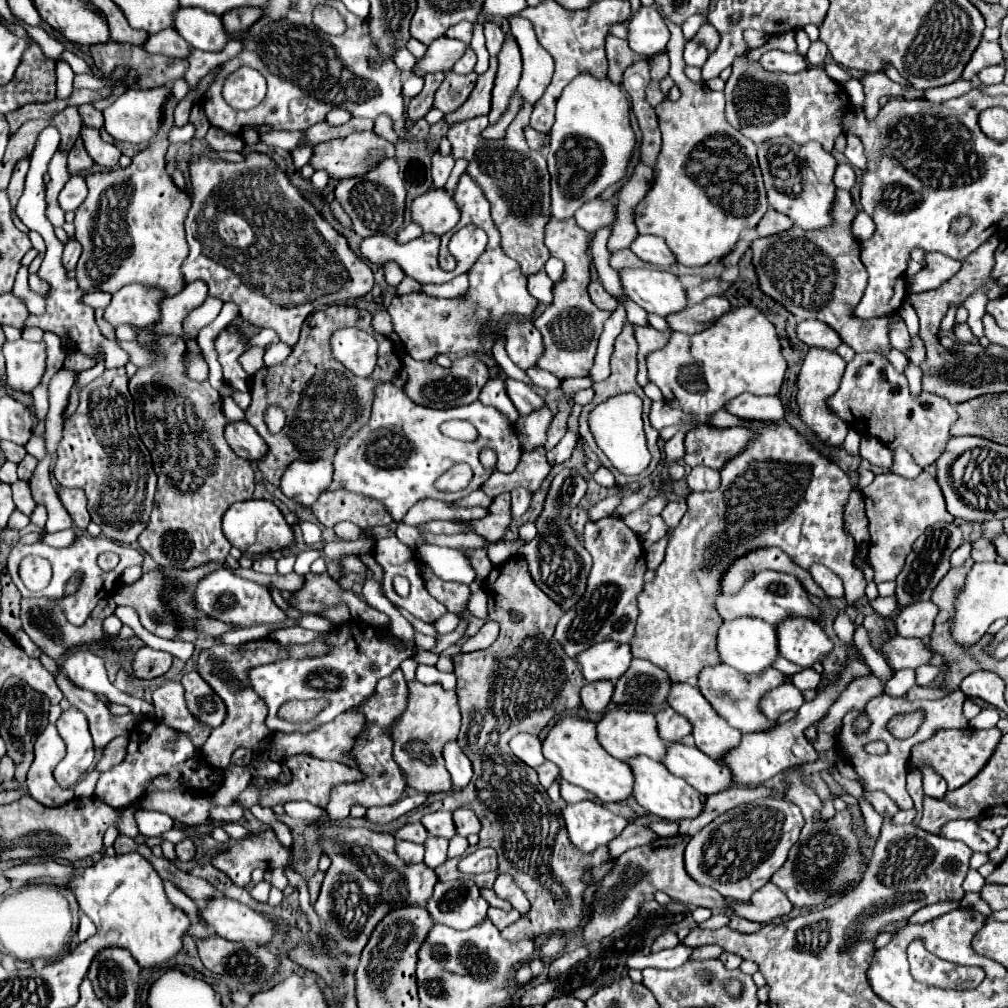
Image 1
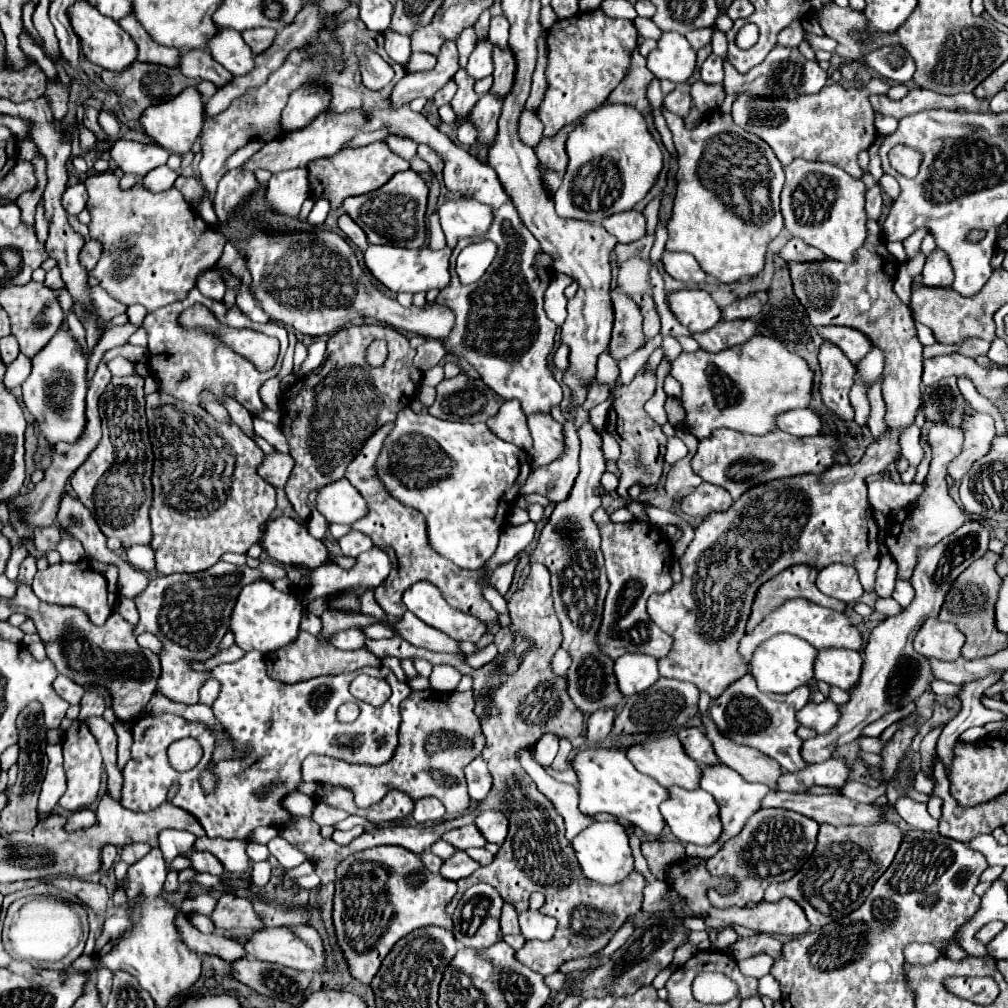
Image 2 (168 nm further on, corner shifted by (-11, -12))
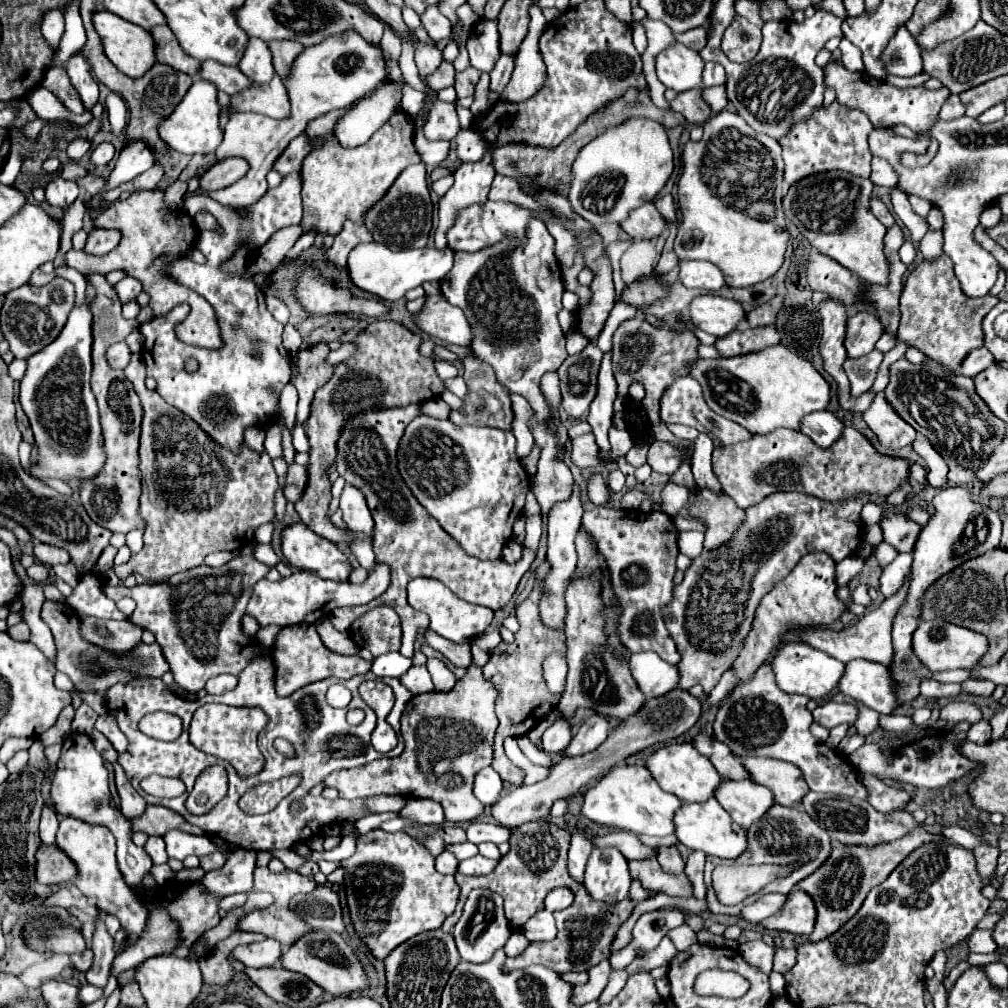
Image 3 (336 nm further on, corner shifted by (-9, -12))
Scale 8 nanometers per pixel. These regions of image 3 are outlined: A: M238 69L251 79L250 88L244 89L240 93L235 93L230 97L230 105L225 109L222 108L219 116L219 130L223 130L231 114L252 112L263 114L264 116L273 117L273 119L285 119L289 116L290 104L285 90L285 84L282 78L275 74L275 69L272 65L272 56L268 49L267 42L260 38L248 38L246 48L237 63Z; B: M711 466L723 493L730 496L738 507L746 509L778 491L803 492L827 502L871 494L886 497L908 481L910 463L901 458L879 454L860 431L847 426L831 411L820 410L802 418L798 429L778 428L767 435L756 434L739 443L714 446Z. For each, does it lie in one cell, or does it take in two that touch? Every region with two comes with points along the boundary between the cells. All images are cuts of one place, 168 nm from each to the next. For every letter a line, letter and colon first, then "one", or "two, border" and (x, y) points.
A: two, border (274, 73), (267, 82), (251, 82)
B: two, border (846, 425), (836, 440), (826, 447), (817, 446), (805, 434), (801, 433), (799, 429)

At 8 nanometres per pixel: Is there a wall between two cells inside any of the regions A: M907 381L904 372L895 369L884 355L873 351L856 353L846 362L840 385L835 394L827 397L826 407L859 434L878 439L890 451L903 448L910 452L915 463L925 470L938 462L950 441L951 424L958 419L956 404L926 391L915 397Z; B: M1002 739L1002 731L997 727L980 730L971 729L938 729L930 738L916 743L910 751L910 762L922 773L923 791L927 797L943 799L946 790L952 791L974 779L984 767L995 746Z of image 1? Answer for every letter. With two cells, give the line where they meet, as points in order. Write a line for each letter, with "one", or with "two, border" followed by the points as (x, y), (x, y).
A: one
B: two, border (921, 768), (923, 765), (928, 765), (946, 782), (947, 789)

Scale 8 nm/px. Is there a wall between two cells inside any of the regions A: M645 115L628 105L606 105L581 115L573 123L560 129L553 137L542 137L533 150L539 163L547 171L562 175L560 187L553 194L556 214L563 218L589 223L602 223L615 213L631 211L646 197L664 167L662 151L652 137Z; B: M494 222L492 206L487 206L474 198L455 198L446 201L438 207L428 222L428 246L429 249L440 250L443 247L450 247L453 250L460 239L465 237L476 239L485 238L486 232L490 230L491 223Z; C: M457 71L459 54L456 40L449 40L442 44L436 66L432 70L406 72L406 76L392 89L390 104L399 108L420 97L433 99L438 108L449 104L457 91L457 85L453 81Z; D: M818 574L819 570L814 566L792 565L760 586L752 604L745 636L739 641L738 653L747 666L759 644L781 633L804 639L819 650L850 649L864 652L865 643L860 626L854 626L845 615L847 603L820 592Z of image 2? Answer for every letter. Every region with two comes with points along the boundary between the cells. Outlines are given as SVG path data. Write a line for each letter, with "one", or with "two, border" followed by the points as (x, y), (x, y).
A: two, border (587, 114), (568, 134), (565, 140), (564, 147), (568, 162), (562, 175)
B: two, border (437, 211), (442, 229), (447, 246)
C: two, border (452, 80), (450, 79), (442, 86), (433, 95), (433, 98)
D: two, border (844, 612), (816, 604), (805, 598), (790, 598), (772, 610), (751, 631), (745, 632)

